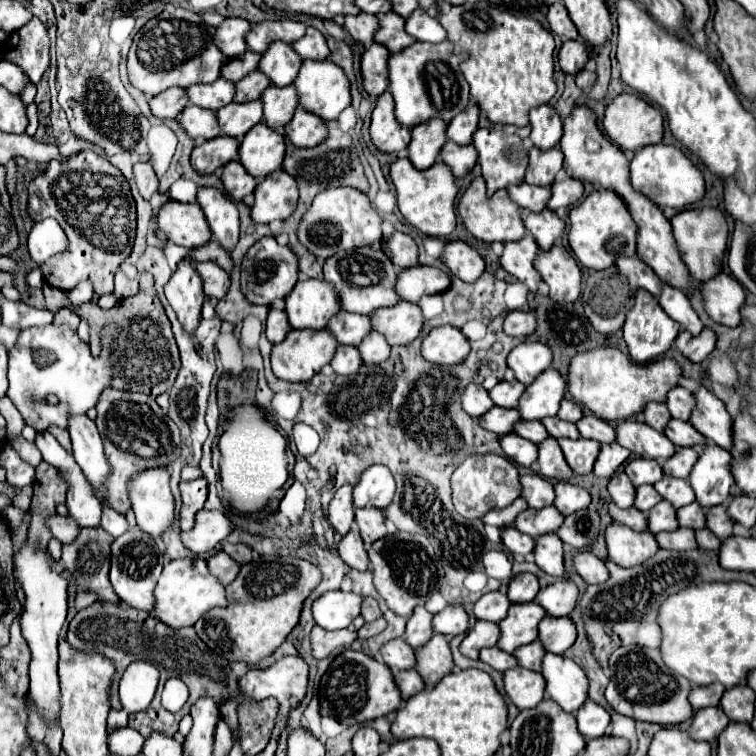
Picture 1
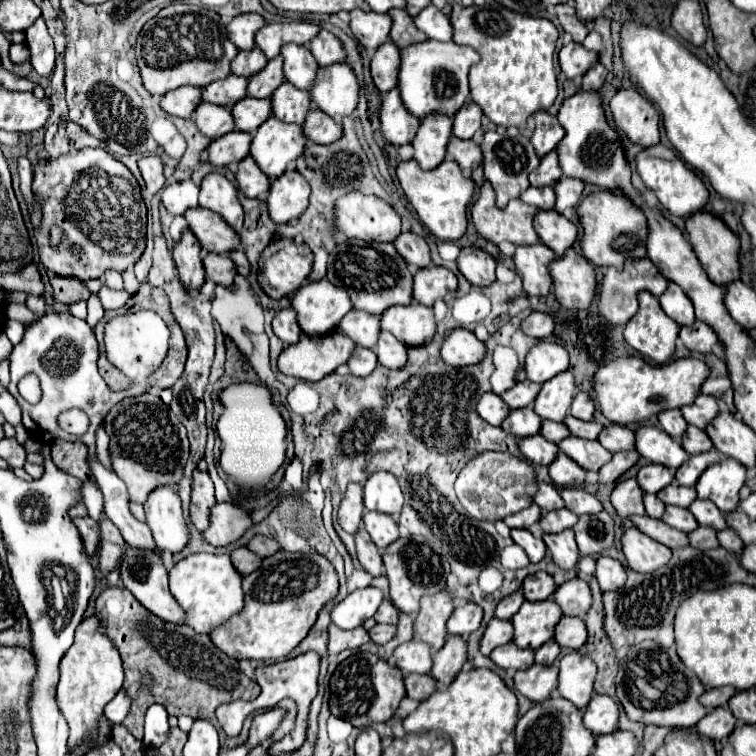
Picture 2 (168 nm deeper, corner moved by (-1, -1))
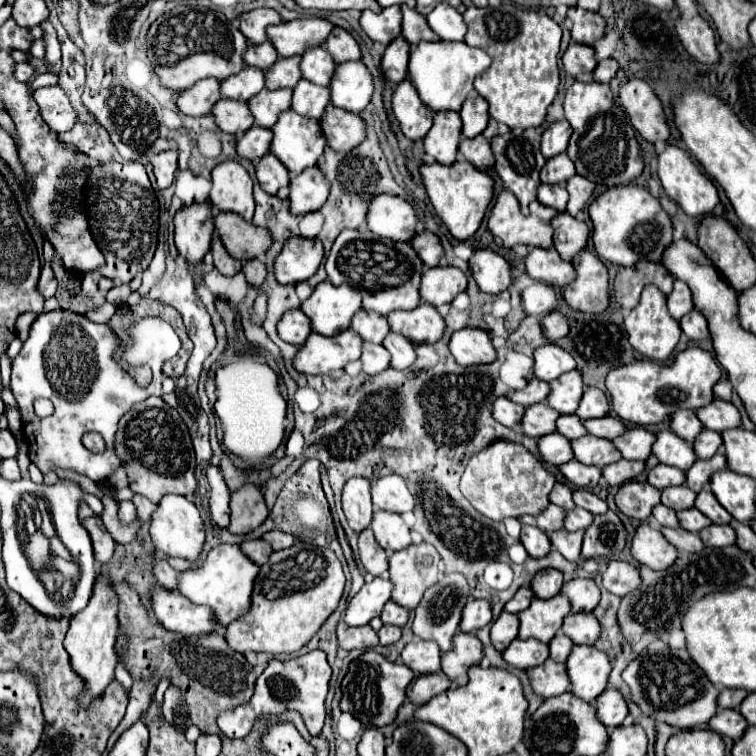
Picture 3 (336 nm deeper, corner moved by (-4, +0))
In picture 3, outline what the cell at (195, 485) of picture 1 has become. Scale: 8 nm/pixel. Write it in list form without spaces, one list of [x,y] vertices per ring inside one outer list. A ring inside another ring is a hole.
[[[215,465],[207,467],[207,481],[209,481],[209,487],[211,487],[211,497],[209,497],[211,519],[219,527],[227,527],[231,493],[229,493],[229,489],[227,489],[221,473],[219,473],[219,467],[215,467]]]

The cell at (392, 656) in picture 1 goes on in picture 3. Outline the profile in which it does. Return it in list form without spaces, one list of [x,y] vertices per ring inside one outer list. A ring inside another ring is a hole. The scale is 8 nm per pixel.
[[[413,639],[411,643],[405,645],[401,653],[401,661],[415,673],[415,677],[437,673],[441,669],[439,667],[439,647],[435,641]]]

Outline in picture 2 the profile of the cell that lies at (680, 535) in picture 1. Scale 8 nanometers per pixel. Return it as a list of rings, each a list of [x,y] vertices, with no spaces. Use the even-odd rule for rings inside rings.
[[[698,526],[694,532],[688,534],[688,538],[690,538],[690,546],[694,546],[698,550],[710,550],[710,548],[720,546],[720,542],[716,540],[716,530],[714,528]]]

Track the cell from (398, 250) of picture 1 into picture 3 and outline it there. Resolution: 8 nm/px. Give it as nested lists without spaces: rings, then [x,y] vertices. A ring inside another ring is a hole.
[[[421,231],[411,239],[411,245],[415,249],[415,253],[419,255],[419,259],[427,265],[427,267],[437,267],[443,255],[443,247],[441,241],[435,233],[429,231]]]

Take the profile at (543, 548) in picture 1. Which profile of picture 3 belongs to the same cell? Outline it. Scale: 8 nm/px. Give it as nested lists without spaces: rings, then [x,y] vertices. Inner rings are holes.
[[[559,529],[555,533],[549,535],[553,547],[571,563],[579,563],[581,561],[581,543],[583,543],[583,531],[575,531],[569,533],[565,529]]]

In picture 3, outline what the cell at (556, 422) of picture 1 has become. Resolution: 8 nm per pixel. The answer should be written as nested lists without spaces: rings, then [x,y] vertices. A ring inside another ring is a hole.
[[[601,417],[601,419],[587,419],[583,421],[583,427],[587,429],[589,435],[595,437],[603,437],[603,439],[615,439],[617,435],[621,435],[625,431],[625,425],[621,419],[617,417]]]

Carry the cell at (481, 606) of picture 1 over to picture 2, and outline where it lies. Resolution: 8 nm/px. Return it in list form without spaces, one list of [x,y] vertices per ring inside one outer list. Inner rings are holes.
[[[520,590],[514,592],[514,594],[510,594],[510,596],[506,596],[506,598],[500,600],[500,604],[496,606],[496,618],[510,620],[510,618],[520,610],[520,606],[522,606],[524,600],[526,600],[526,598],[524,598],[524,594],[522,594]]]

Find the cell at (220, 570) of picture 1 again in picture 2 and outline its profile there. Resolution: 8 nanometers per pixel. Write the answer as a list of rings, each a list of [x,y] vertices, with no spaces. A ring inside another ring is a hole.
[[[246,546],[236,548],[230,556],[232,556],[232,564],[236,566],[236,570],[238,570],[242,576],[246,576],[246,574],[254,572],[254,570],[256,570],[256,568],[260,568],[260,564],[262,564],[262,558],[260,558],[260,556],[256,556],[256,552],[248,550]]]

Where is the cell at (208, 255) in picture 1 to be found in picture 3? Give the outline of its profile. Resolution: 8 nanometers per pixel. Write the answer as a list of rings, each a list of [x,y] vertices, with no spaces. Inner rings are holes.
[[[249,259],[243,265],[243,273],[245,273],[245,277],[247,277],[247,281],[251,285],[259,287],[263,283],[263,279],[265,279],[265,273],[267,273],[265,271],[265,263],[261,263],[259,259]]]

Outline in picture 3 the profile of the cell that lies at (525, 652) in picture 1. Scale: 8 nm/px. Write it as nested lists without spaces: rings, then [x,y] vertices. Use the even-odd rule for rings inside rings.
[[[559,631],[551,641],[549,641],[549,657],[557,663],[565,663],[567,655],[571,653],[571,647],[573,647],[573,641],[563,633]]]

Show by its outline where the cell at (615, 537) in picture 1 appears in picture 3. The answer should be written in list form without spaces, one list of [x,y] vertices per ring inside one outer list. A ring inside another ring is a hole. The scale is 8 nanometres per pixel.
[[[641,523],[635,531],[633,543],[631,543],[631,555],[641,563],[647,565],[649,569],[667,569],[671,563],[677,559],[677,549],[667,543],[667,539],[651,529],[647,523]]]

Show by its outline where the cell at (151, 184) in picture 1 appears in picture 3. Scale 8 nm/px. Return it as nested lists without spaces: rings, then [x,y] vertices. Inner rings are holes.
[[[165,151],[157,153],[155,157],[149,159],[153,165],[153,173],[157,177],[159,189],[167,189],[171,185],[171,177],[177,171],[177,151]]]

